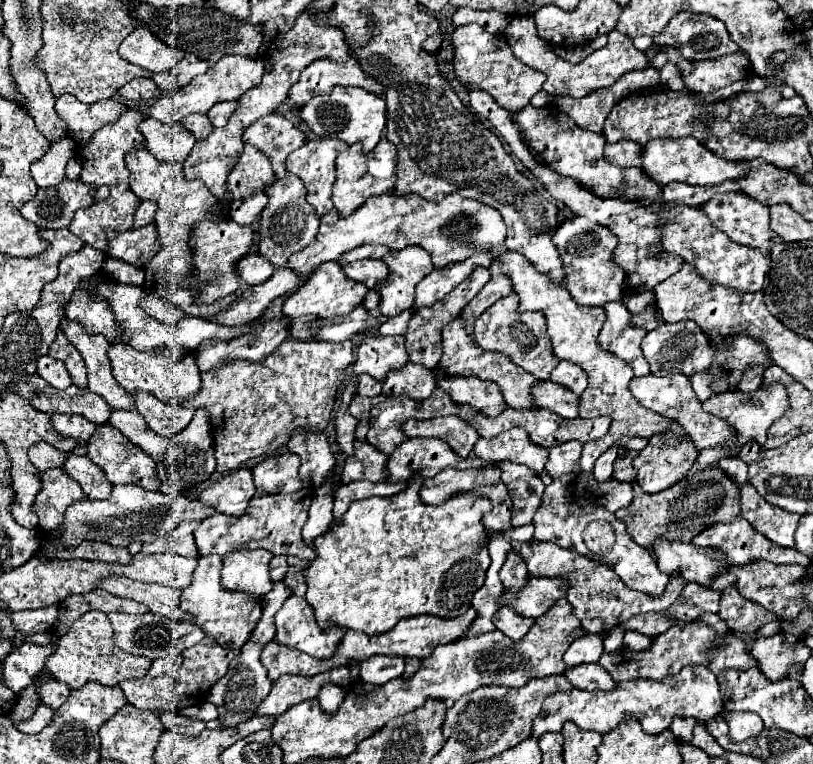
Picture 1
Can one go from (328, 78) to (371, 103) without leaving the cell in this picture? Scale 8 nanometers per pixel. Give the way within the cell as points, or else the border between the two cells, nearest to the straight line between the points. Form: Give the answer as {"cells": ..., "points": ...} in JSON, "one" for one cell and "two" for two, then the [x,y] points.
{"cells":"two","points":[[298,110],[314,96],[332,92],[334,86],[362,87],[364,90],[383,95]]}

